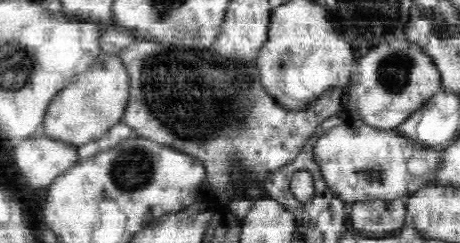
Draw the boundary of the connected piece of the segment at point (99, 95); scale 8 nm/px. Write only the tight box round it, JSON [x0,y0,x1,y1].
[43,51,130,145]

